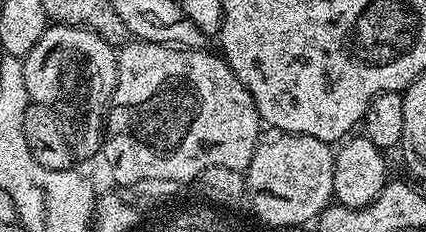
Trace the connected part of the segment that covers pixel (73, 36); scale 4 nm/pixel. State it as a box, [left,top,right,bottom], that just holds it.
[23,26,117,159]

